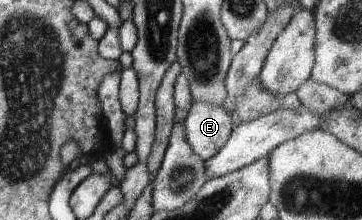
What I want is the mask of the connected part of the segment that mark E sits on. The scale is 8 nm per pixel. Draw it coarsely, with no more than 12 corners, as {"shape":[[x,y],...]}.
{"shape":[[192,104],[183,123],[189,147],[213,159],[234,127],[226,107]]}

